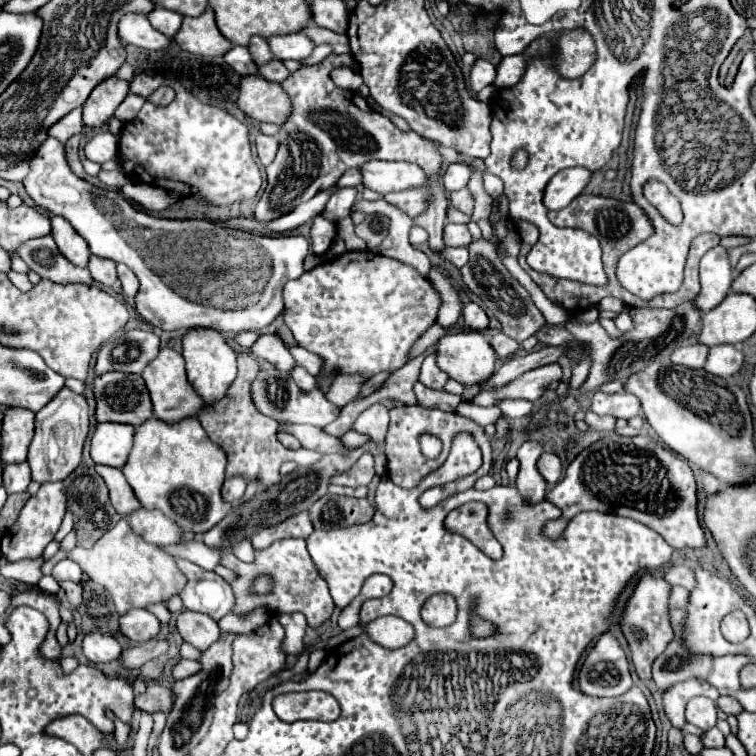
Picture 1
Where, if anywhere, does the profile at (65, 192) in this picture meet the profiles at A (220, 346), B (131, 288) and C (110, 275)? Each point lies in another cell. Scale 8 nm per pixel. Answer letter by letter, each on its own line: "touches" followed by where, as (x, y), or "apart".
A: touches (208, 328)
B: touches (134, 274)
C: touches (104, 258)

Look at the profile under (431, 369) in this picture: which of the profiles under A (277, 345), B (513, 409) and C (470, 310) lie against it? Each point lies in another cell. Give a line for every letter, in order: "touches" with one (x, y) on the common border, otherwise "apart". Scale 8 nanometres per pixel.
A: apart
B: apart
C: apart

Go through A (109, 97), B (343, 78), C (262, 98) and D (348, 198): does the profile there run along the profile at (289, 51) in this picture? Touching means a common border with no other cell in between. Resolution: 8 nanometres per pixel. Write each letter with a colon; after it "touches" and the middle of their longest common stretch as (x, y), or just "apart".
A: apart
B: apart
C: apart
D: apart

